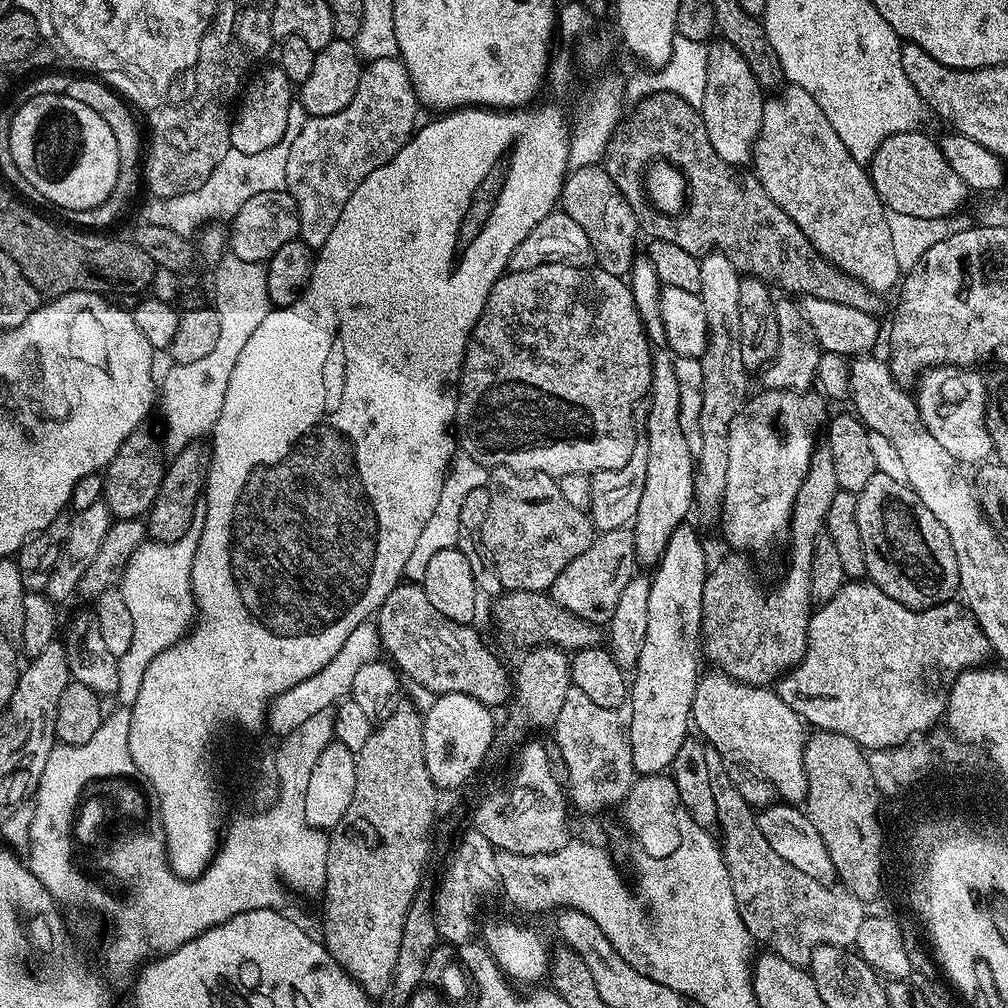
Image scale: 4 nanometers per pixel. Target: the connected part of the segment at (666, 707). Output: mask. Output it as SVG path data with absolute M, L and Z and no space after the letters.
M689 523L676 527L667 539L662 558L653 569L649 601L647 602L646 637L642 642L642 651L632 670L629 687L628 707L630 718L626 724L628 741L631 746L631 762L637 775L659 775L671 767L674 755L687 737L691 725L691 712L694 690L700 677L698 658L700 659L700 630L702 586L708 573L706 554L697 532Z

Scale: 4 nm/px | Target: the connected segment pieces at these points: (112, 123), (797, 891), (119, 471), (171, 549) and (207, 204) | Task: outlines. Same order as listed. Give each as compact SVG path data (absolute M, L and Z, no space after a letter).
M91 75L88 76L82 77L81 80L69 79L66 95L74 98L77 102L84 103L85 106L90 106L90 110L94 110L94 114L100 115L106 122L106 126L110 126L110 130L114 130L114 140L118 142L120 173L110 198L106 198L103 206L87 208L86 210L70 210L65 208L63 209L62 216L65 216L63 219L69 225L79 226L84 230L104 230L107 229L104 228L107 224L114 223L123 214L123 208L127 206L130 200L135 198L136 191L142 188L142 161L146 156L146 136L145 133L144 136L140 133L140 124L136 121L135 114L137 115L137 113L134 111L133 105L117 89L116 93L110 85L103 84L100 81L103 79L93 78Z
M706 747L706 766L710 769L710 787L714 793L714 803L718 810L718 818L715 827L720 828L718 832L718 843L720 852L724 856L724 865L730 874L730 890L734 890L734 902L738 906L738 914L746 926L746 930L752 935L757 945L765 944L765 949L771 950L777 956L786 958L792 964L807 965L812 959L812 952L818 946L829 944L839 948L848 948L855 945L858 938L858 929L866 915L865 901L860 900L854 894L850 894L843 886L823 884L810 874L802 874L790 862L785 862L779 854L774 854L770 842L762 838L762 830L756 825L756 812L734 790L734 782L730 782L725 757L720 755L716 748Z
M148 426L135 428L130 438L126 438L122 446L118 446L118 454L114 454L114 458L102 472L102 501L111 515L118 520L139 520L147 517L148 511L154 506L154 498L158 498L165 467L166 452L162 447L161 437L157 433L155 436Z
M192 524L190 530L178 538L178 542L145 542L134 550L130 562L126 562L124 577L118 587L130 610L134 635L130 650L118 658L118 690L114 696L120 699L121 705L132 705L134 698L138 698L138 686L146 666L150 666L150 662L154 662L162 650L184 639L197 619L196 599L192 593L192 567L199 537L200 524Z
M293 102L290 106L290 118L286 122L286 134L278 146L270 146L270 150L258 150L258 154L242 154L242 150L231 150L214 166L214 174L198 186L198 190L190 190L181 196L156 198L151 202L147 219L153 224L161 224L178 234L191 237L213 222L228 222L238 210L254 194L270 194L286 189L286 161L290 155L290 146L294 146L294 138L298 138L298 130L302 130L306 113L304 107Z

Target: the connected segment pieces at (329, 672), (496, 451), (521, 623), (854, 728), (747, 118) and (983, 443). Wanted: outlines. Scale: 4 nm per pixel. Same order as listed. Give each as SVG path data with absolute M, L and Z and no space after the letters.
M361 630L350 634L350 638L346 638L342 650L338 650L338 654L334 654L334 658L330 658L330 662L326 662L326 666L322 666L322 670L318 670L318 674L298 682L298 686L286 690L283 696L279 697L280 725L277 726L275 735L281 737L290 734L290 730L302 726L302 722L306 722L312 715L318 714L318 710L332 708L335 700L340 700L343 696L345 699L351 693L354 677L358 674L359 667L366 666L366 662L377 659L381 652L380 635L375 630L368 630L368 632Z
M543 264L534 266L534 270L505 272L494 282L490 298L472 332L468 348L464 352L464 364L460 367L460 386L456 397L456 418L454 421L454 440L459 451L470 454L477 462L489 466L509 468L515 472L535 474L541 472L557 478L579 472L613 472L626 462L634 450L638 432L632 422L632 415L638 402L649 395L652 387L652 354L654 348L647 334L644 323L640 320L634 306L634 294L631 287L621 277L606 274L606 270L589 266L566 266L565 264Z
M530 590L501 591L500 595L493 601L492 612L496 624L516 644L521 644L521 649L538 648L542 644L551 644L554 648L562 648L571 654L583 648L595 648L601 643L602 632L597 625L584 621L583 618L572 614L570 610L564 609L558 602L552 600L548 592L531 592Z
M845 582L832 598L821 603L809 616L806 654L800 659L799 664L779 681L779 684L781 684L778 684L778 691L782 702L786 702L786 706L790 706L790 710L797 712L805 725L811 726L813 729L822 732L846 734L846 738L850 738L864 750L896 747L906 742L912 734L929 733L937 727L941 723L948 706L948 693L946 690L951 688L953 682L960 677L963 669L983 665L987 661L984 660L987 656L990 656L990 645L986 634L980 629L980 623L973 618L971 612L963 603L949 602L939 604L933 608L917 610L894 602L894 598L886 595L877 584L871 582Z
M716 38L708 44L706 58L705 98L698 107L700 119L706 126L710 146L726 163L733 166L744 166L752 159L752 148L762 126L762 114L766 99L765 89L760 87L758 78L746 66L746 60L730 42Z
M937 366L923 373L914 388L914 399L926 430L964 466L979 466L993 455L988 433L989 385L976 372L979 371Z

